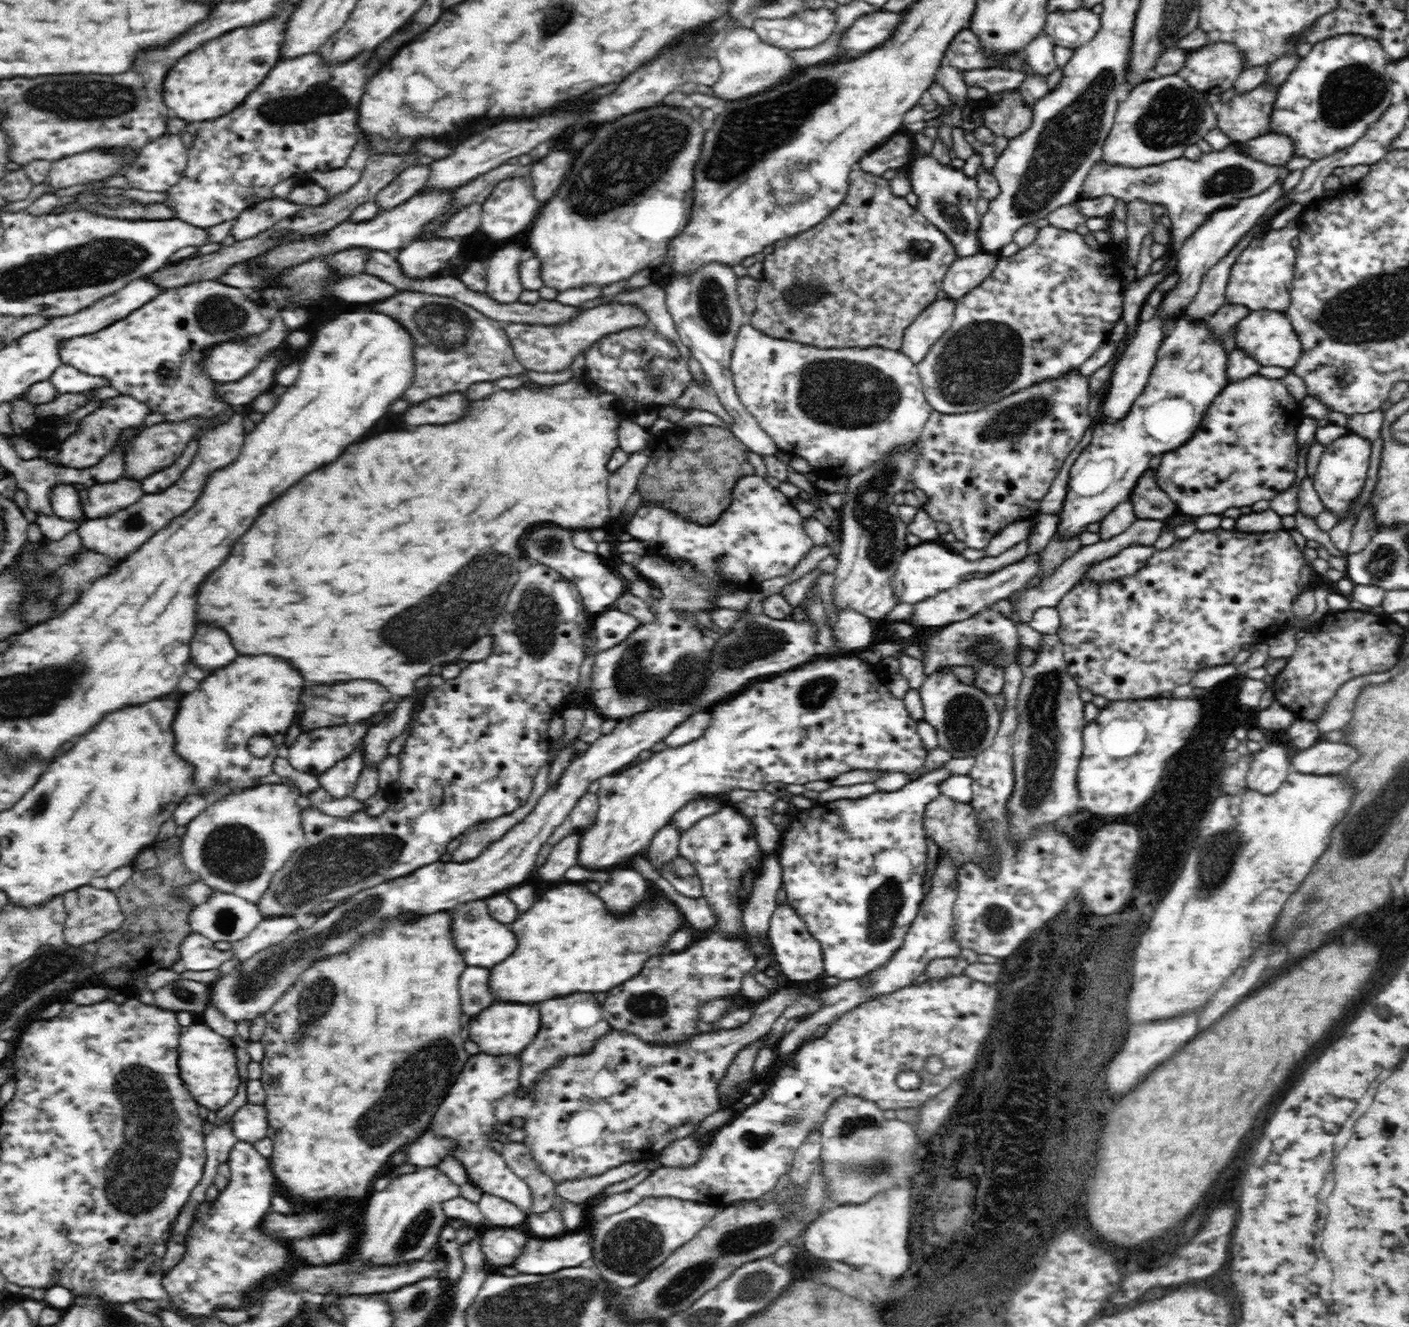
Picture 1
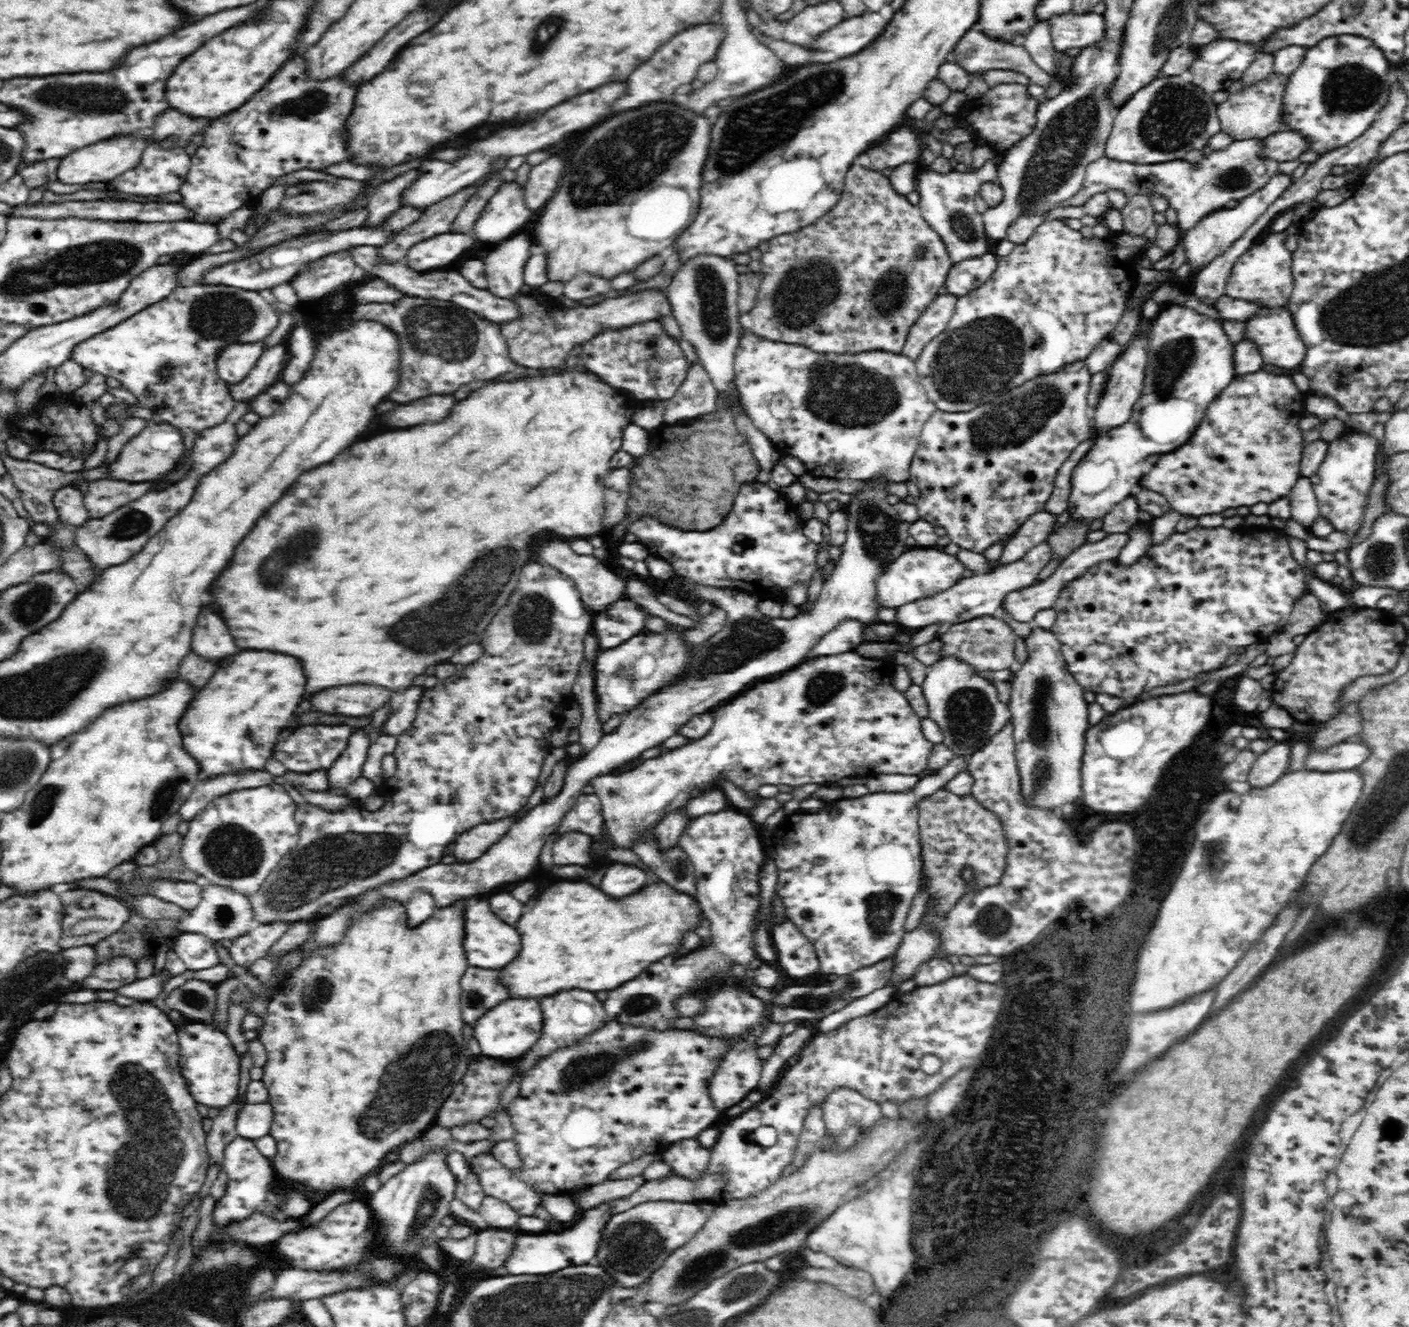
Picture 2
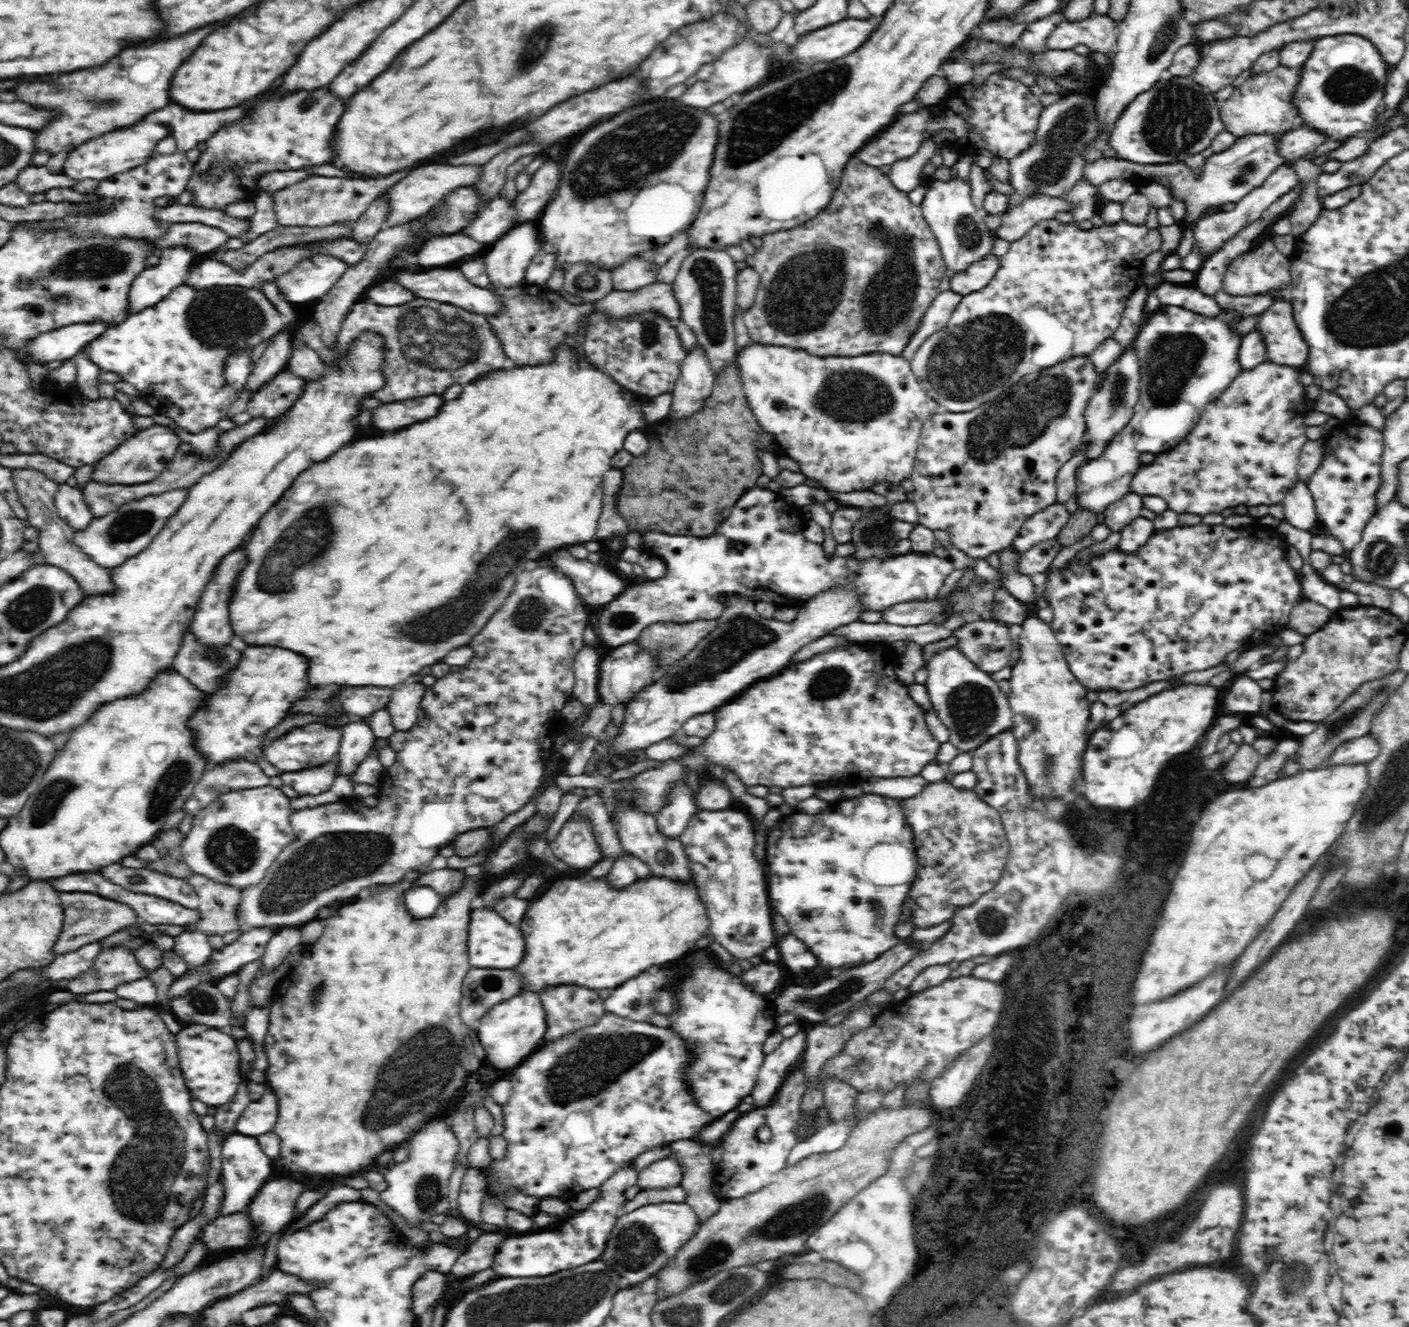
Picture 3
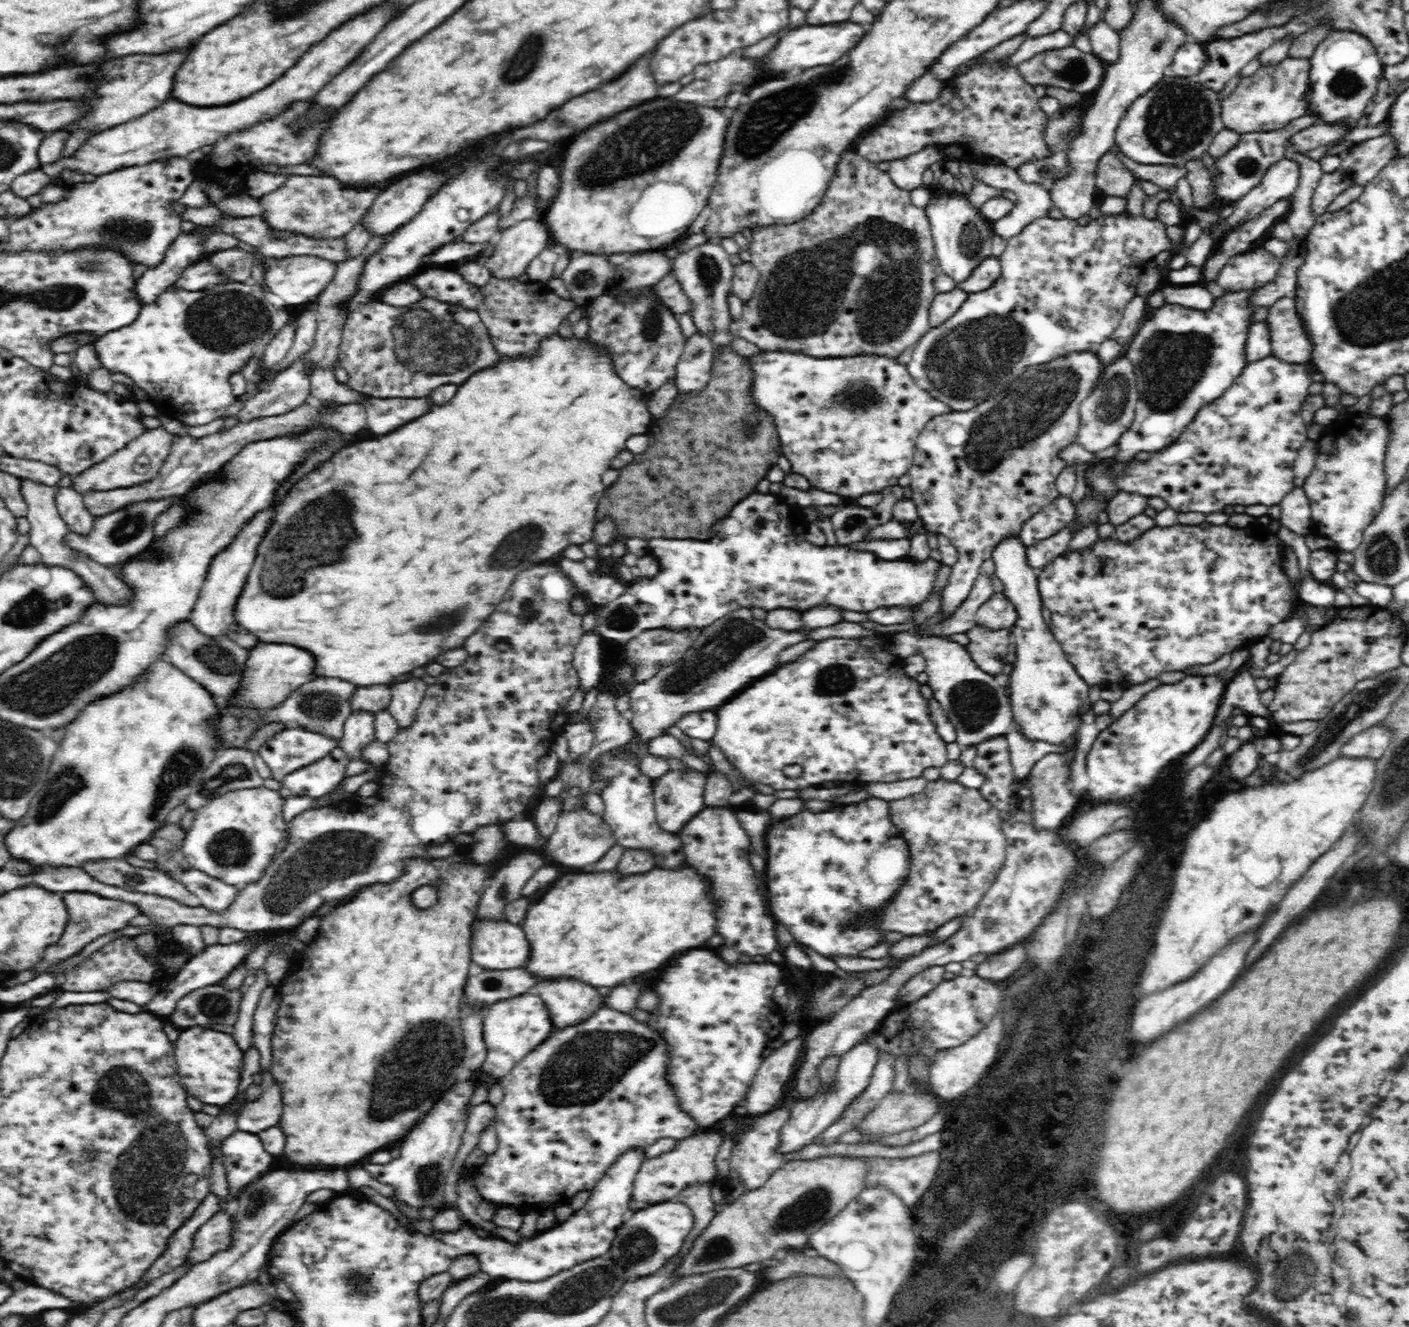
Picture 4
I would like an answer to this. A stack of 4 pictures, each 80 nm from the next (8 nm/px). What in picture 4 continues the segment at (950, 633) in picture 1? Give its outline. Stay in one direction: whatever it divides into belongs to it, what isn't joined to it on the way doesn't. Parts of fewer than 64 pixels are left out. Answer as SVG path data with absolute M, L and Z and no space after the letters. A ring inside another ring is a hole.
M973 622L965 633L968 644L964 648L978 668L992 676L1000 674L1007 663L1005 656L1012 642L1011 630L994 630Z

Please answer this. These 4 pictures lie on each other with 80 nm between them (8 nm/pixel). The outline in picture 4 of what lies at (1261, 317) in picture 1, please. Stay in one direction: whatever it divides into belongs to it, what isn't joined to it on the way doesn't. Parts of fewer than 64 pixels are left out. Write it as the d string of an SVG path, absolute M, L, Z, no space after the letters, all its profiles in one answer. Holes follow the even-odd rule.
M1293 295L1280 298L1268 310L1265 323L1266 327L1268 327L1268 333L1270 333L1272 357L1290 365L1310 364L1312 345L1308 340L1308 335L1306 335L1306 331L1304 331L1301 322L1298 319L1298 313L1296 313L1295 298Z

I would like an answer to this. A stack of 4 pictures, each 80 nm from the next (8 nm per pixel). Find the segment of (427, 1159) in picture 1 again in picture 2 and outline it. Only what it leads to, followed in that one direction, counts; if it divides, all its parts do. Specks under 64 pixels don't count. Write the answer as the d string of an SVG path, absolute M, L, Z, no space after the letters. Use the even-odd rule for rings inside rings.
M433 1124L402 1148L400 1160L406 1164L414 1164L414 1162L420 1162L430 1152L440 1152L440 1150L449 1150L450 1153L458 1153L470 1158L476 1154L482 1154L482 1152L490 1152L496 1144L497 1142L490 1142L487 1139L466 1144L466 1142L454 1138L449 1130Z

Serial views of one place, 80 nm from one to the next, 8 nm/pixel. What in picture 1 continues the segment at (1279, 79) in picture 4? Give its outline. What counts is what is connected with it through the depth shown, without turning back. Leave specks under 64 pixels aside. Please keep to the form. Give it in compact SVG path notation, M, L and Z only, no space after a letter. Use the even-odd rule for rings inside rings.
M1258 86L1224 102L1217 114L1217 126L1234 143L1243 143L1269 132L1269 116L1277 88Z

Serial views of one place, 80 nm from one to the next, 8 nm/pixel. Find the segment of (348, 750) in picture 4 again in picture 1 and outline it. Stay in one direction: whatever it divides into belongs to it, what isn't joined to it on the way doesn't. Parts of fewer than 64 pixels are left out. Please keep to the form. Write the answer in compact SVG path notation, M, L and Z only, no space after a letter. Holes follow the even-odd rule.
M358 746L348 758L318 774L320 787L336 800L353 797L362 765L361 746Z

